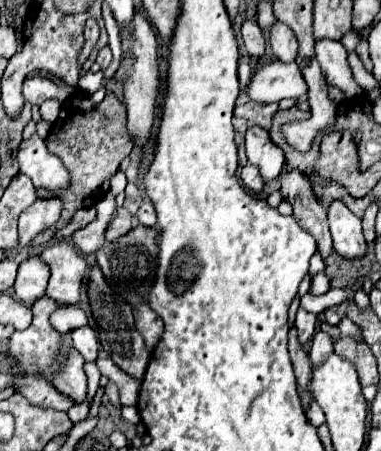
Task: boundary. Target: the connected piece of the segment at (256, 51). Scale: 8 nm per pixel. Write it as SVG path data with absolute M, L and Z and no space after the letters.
M245 19L243 21L243 41L245 41L245 49L247 53L257 59L263 59L265 57L265 49L267 49L267 43L265 43L265 37L263 37L263 31L259 29L257 21L253 19Z

